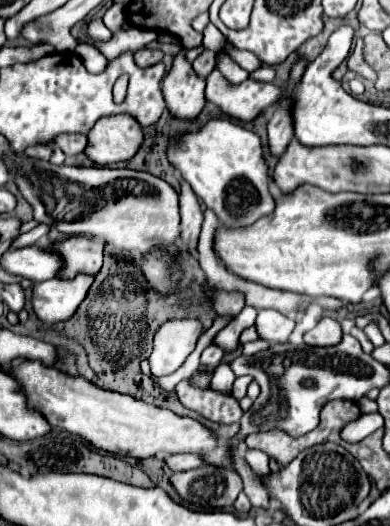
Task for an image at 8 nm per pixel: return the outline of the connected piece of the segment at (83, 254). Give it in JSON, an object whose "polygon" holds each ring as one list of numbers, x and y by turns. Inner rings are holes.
{"polygon":[[69,236,61,242,53,242,47,248,63,258,63,268,57,278,73,280,77,274,95,276,103,264,103,244,87,236]]}

